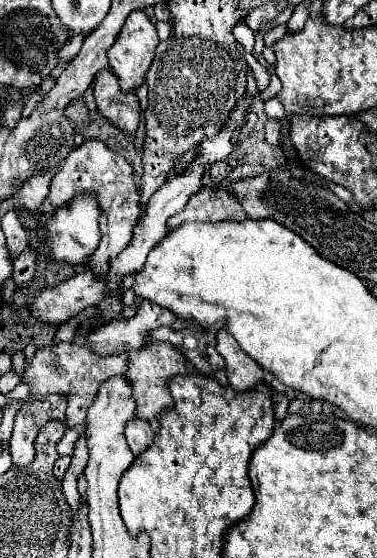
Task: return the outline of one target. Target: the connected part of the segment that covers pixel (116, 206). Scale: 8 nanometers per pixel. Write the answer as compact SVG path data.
M90 139L84 141L80 147L72 149L66 157L64 165L58 167L56 175L50 183L50 193L42 201L42 213L48 217L56 207L66 205L76 193L96 193L100 207L104 209L100 217L100 231L102 239L94 255L88 259L94 273L106 273L108 271L108 257L116 257L122 249L128 247L132 241L132 229L140 219L140 191L136 185L136 175L132 165L116 151L108 149L104 141Z

